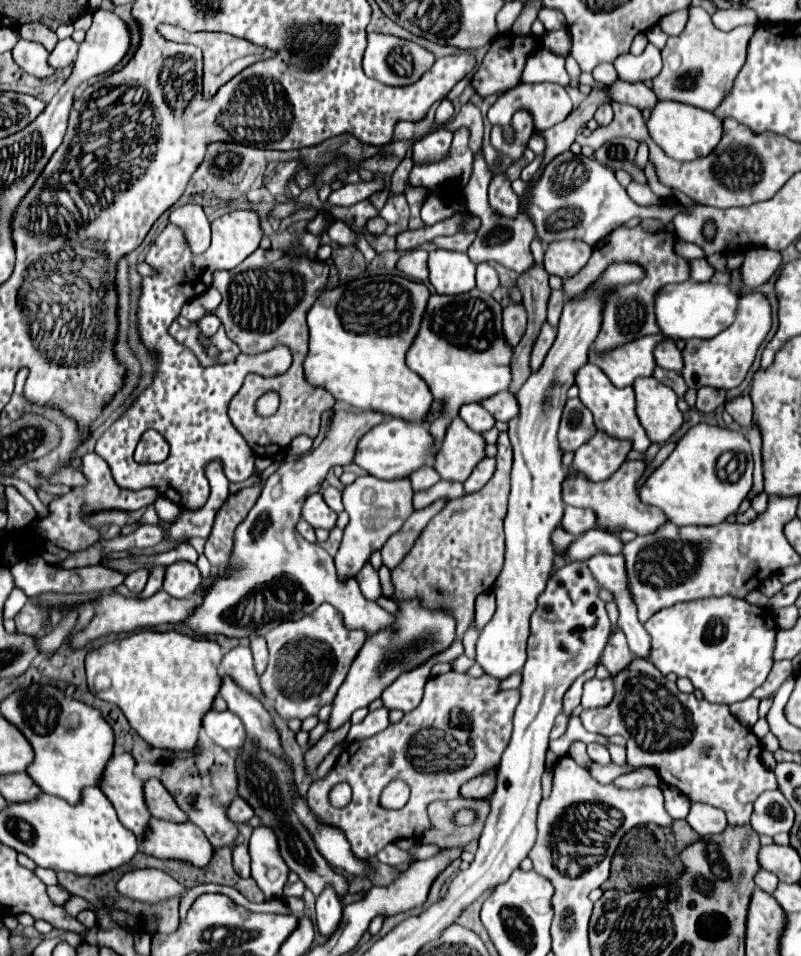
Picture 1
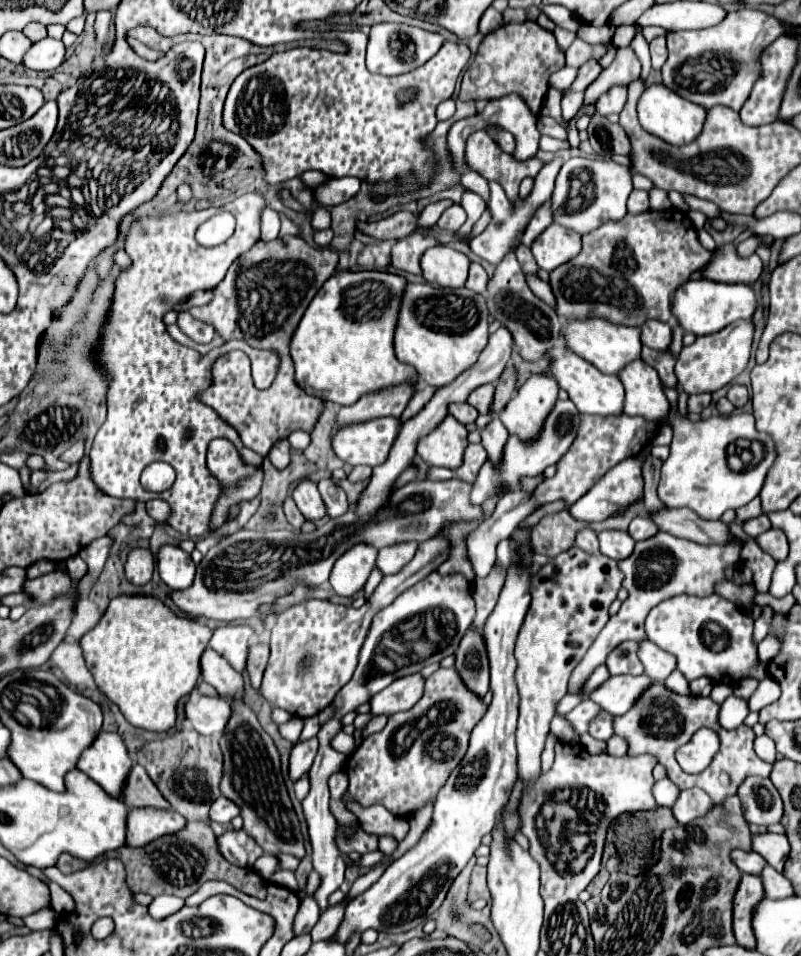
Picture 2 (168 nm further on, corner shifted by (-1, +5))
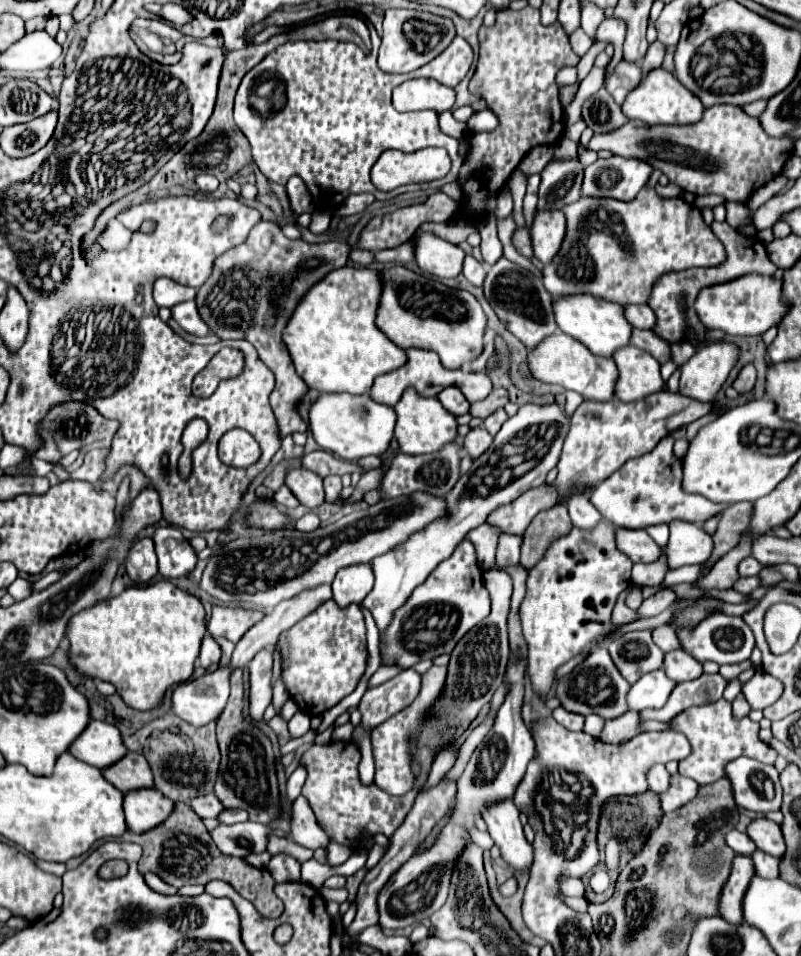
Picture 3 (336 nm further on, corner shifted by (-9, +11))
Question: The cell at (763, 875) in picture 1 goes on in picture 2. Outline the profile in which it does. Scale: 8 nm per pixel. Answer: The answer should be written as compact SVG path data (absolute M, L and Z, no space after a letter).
M732 851L732 859L738 865L742 873L760 875L762 867L766 867L766 859L762 859L758 853L746 853L746 851Z

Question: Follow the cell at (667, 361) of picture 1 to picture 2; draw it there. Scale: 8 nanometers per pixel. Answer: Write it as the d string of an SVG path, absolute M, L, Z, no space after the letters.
M650 319L642 327L642 343L656 351L668 351L672 345L672 327L662 321Z

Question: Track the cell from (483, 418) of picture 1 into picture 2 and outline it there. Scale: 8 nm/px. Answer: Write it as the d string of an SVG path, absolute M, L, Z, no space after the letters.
M452 403L452 405L448 407L448 411L450 411L460 423L464 423L464 425L474 423L476 417L478 417L478 409L470 407L470 403Z

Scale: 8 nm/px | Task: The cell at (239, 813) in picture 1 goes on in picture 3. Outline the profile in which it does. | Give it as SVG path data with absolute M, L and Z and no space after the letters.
M210 793L210 795L202 795L202 797L194 797L194 801L188 803L190 809L194 809L194 813L198 813L198 817L206 819L206 817L218 817L220 811L224 809L222 803Z

